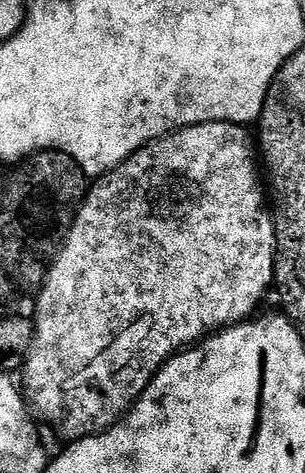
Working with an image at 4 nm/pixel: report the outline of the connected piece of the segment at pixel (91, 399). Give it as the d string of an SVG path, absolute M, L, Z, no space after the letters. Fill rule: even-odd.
M207 123L204 129L189 127L162 143L139 149L115 169L94 178L92 185L95 186L86 190L75 219L41 282L39 303L35 306L33 318L31 349L21 370L23 385L27 388L25 397L30 408L39 417L43 416L42 424L52 425L56 435L64 437L64 442L80 441L83 437L93 437L96 433L111 428L138 401L151 378L166 364L168 358L203 341L208 335L226 329L227 319L239 320L239 303L258 303L259 306L264 304L264 296L267 289L269 293L272 288L275 275L275 243L269 236L275 232L275 223L269 219L268 210L267 213L263 210L265 189L261 184L252 138L250 141L247 137L250 137L248 130L222 123Z

